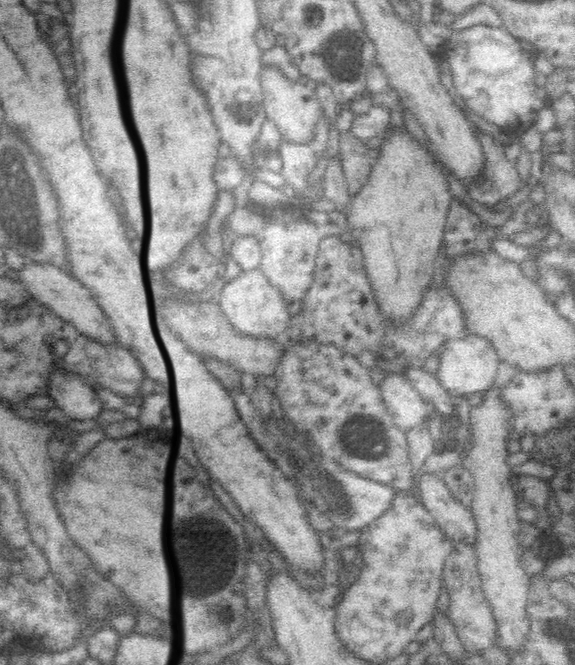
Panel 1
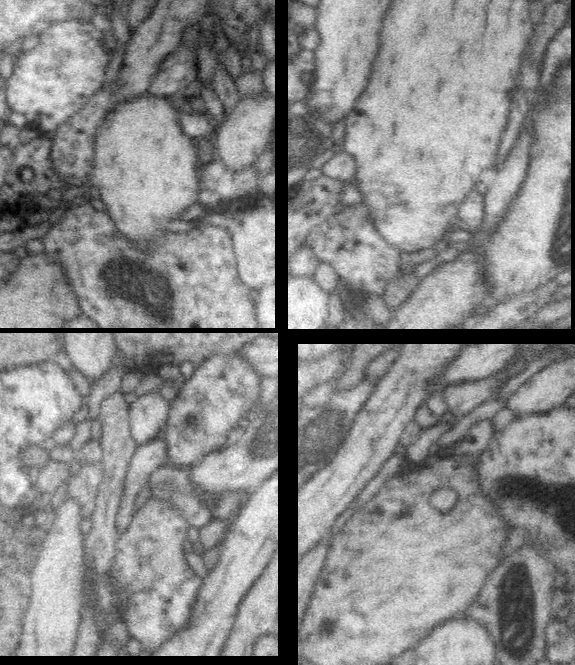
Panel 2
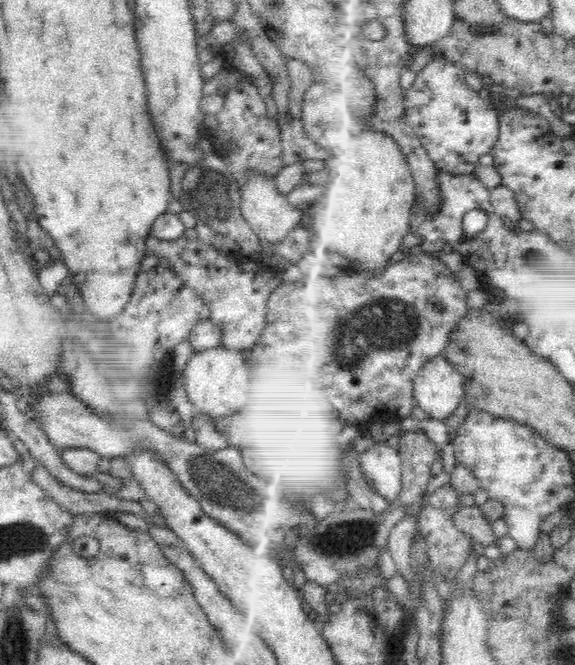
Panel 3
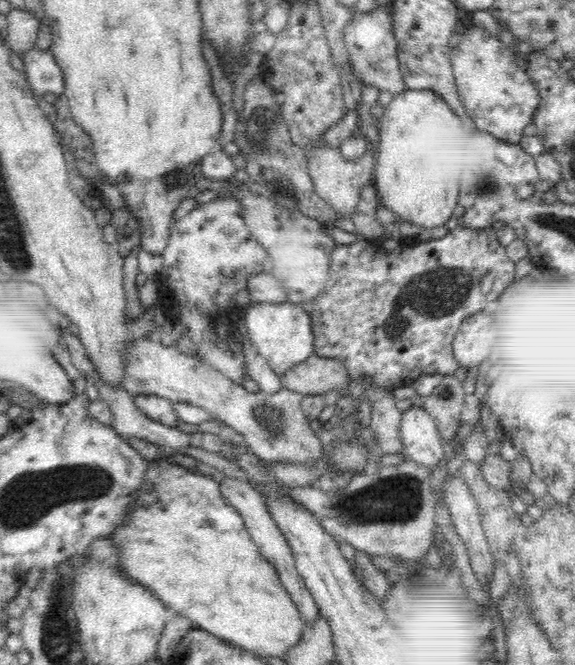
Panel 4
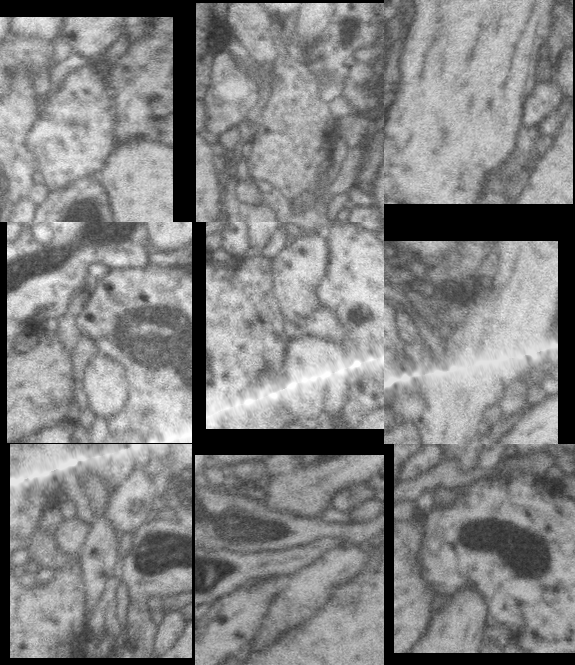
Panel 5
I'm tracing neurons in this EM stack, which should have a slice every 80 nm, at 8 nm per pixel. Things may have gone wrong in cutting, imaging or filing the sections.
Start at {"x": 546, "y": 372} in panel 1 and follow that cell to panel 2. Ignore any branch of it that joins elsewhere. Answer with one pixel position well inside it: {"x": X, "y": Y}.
{"x": 24, "y": 406}

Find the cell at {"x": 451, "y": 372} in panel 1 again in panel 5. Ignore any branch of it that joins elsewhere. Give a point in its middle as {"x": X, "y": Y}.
{"x": 105, "y": 386}

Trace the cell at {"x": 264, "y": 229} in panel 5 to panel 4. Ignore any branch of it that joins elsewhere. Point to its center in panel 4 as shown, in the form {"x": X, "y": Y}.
{"x": 336, "y": 178}

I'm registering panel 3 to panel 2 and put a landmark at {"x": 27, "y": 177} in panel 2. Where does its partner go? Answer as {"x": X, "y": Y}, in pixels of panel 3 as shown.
{"x": 476, "y": 222}

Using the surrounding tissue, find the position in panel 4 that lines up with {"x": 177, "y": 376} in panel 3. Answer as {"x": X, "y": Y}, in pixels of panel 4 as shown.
{"x": 234, "y": 314}

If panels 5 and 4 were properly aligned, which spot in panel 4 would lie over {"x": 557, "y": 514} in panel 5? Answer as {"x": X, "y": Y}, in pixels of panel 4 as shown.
{"x": 6, "y": 460}

